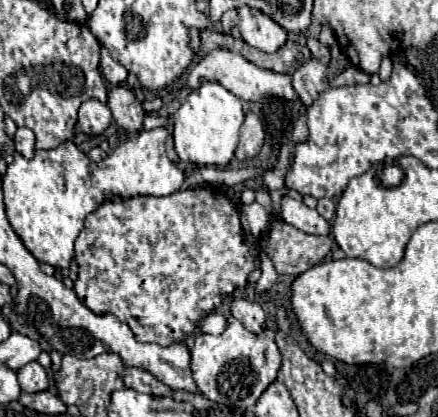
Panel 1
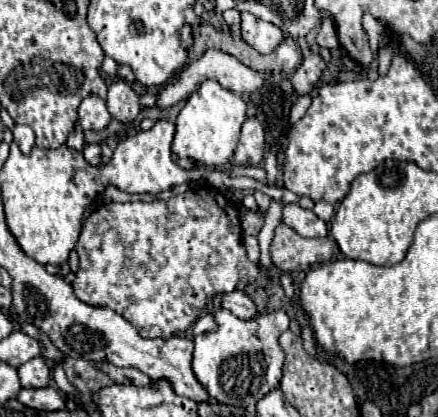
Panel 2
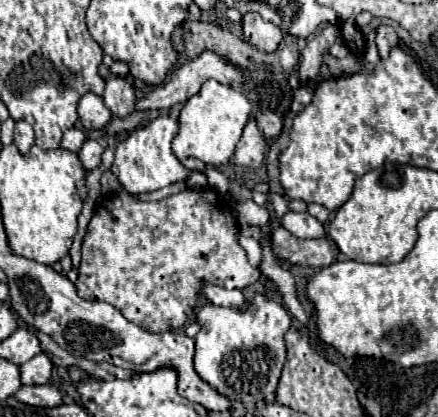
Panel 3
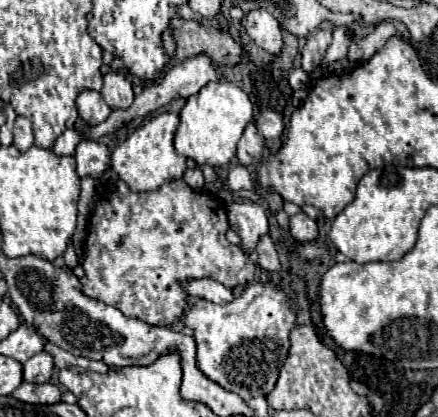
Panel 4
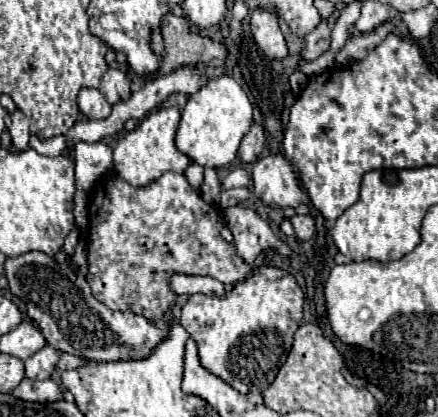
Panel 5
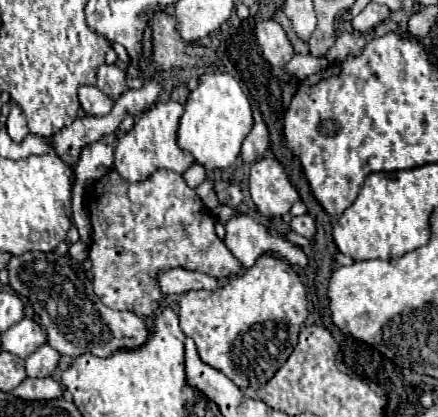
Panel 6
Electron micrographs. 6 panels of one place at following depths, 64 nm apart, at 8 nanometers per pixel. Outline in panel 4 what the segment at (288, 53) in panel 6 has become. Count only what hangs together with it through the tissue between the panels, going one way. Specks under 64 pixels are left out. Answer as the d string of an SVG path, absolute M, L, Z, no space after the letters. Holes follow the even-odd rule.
M252 10L246 16L246 34L250 36L250 40L264 48L270 54L278 54L282 50L282 32L280 32L280 24L268 16L268 12L264 10Z

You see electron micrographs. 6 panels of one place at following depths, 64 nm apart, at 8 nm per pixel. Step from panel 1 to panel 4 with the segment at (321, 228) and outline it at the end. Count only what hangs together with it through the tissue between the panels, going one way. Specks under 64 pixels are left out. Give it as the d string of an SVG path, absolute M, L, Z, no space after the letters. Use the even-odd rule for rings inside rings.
M304 212L290 216L288 220L288 230L292 234L292 238L296 238L298 242L310 242L318 236L318 224L316 220L308 218Z

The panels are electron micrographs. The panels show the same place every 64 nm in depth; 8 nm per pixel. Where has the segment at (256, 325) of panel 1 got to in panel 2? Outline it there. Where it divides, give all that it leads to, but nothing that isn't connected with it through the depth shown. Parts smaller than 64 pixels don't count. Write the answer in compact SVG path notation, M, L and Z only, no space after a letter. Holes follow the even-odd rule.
M230 292L230 294L220 294L218 296L222 306L228 308L234 316L242 318L242 320L252 320L258 316L258 308L256 304L244 294L244 292Z

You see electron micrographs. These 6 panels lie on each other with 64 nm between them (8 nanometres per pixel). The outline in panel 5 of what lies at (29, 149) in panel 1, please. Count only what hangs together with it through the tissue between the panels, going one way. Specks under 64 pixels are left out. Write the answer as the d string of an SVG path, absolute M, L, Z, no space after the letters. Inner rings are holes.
M16 110L12 114L12 122L10 122L10 136L12 136L12 146L16 150L28 150L28 142L30 142L30 128L28 128L28 118Z

